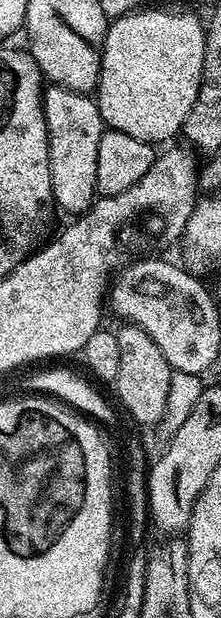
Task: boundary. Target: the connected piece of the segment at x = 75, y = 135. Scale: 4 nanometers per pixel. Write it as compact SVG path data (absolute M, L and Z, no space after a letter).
M49 84L44 90L44 119L50 147L52 200L62 212L79 215L98 196L98 143L106 128L100 109L89 94Z

